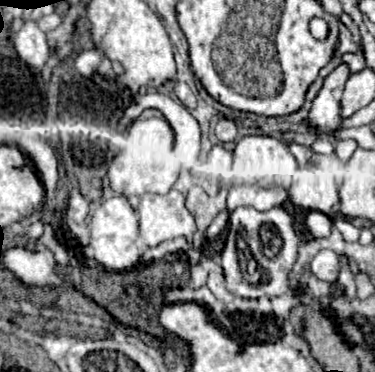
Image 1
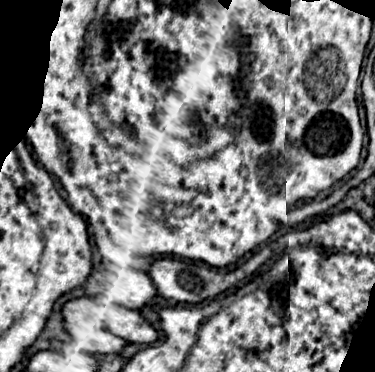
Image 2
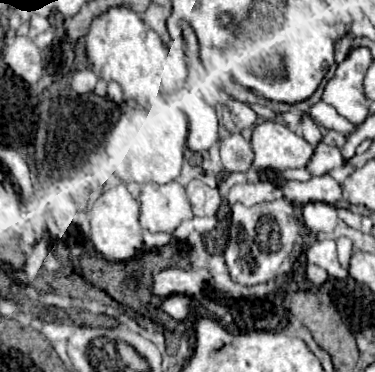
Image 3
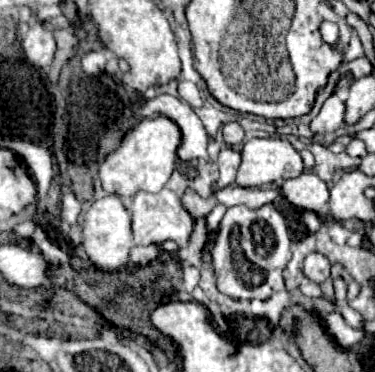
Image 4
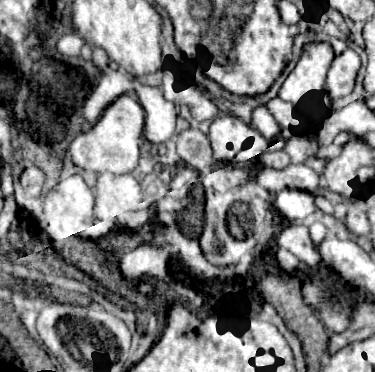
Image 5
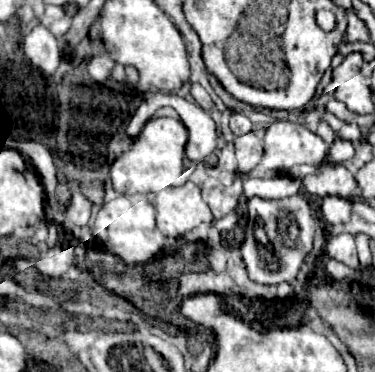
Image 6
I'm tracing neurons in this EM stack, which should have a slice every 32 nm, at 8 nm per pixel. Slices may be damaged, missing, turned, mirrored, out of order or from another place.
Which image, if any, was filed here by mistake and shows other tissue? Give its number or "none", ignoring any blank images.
2

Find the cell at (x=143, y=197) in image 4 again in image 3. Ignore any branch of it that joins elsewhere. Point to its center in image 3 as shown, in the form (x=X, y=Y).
(x=163, y=206)

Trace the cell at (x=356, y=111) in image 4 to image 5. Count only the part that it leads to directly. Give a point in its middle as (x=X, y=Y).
(x=342, y=74)

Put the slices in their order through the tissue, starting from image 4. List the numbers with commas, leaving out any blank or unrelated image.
4, 1, 6, 3, 5

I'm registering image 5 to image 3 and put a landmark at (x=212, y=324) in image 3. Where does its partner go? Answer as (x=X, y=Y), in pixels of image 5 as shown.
(x=182, y=306)

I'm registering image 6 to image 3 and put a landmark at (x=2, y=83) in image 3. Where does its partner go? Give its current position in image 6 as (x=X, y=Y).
(x=19, y=73)

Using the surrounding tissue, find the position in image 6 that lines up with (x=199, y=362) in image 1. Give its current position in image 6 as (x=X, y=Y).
(x=221, y=351)

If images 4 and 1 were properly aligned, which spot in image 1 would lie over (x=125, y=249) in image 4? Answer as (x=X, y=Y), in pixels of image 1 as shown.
(x=133, y=250)

